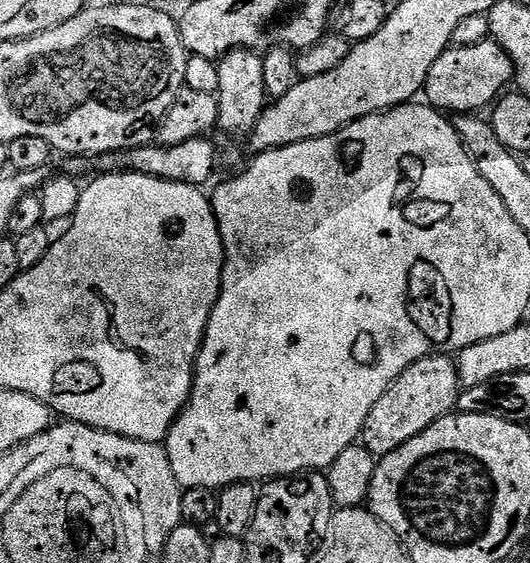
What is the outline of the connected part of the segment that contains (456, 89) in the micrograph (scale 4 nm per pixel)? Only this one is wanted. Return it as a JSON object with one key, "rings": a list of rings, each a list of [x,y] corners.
{"rings":[[[490,37],[479,45],[450,46],[449,50],[444,51],[439,61],[431,65],[431,73],[427,73],[423,95],[428,106],[442,113],[477,113],[482,110],[480,107],[488,108],[514,79],[511,57],[497,44],[496,39]]]}

